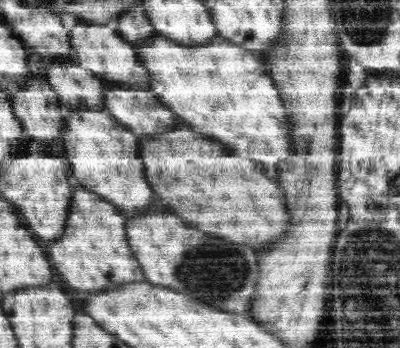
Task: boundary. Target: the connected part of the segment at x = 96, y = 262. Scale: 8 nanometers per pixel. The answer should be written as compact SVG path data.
M76 186L70 199L67 227L61 239L57 239L57 243L49 243L47 249L49 261L57 271L56 277L73 289L79 289L83 293L87 291L87 295L111 285L147 282L140 263L131 253L125 239L126 218L105 198Z

